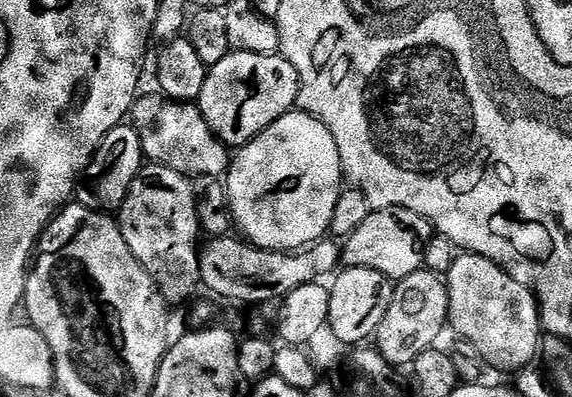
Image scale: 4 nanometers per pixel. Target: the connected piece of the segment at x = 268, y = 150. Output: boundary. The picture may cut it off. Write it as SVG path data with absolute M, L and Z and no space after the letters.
M295 108L234 151L225 175L225 185L231 221L246 241L266 250L306 250L330 231L333 210L339 194L345 189L337 140L333 140L333 132L325 128L320 118Z

